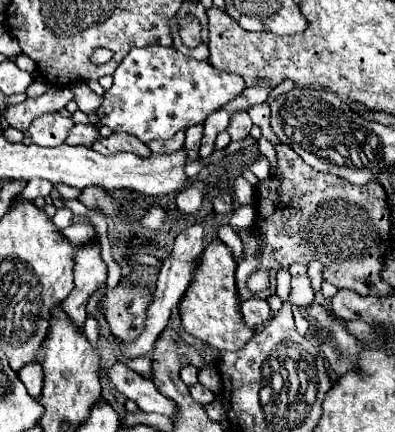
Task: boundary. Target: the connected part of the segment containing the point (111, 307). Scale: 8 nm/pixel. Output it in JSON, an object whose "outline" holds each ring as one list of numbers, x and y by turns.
{"outline":[[120,282,102,302,102,312,110,324,110,330,120,340,134,340,144,328,146,306,152,294,146,288,132,288,130,282]]}

